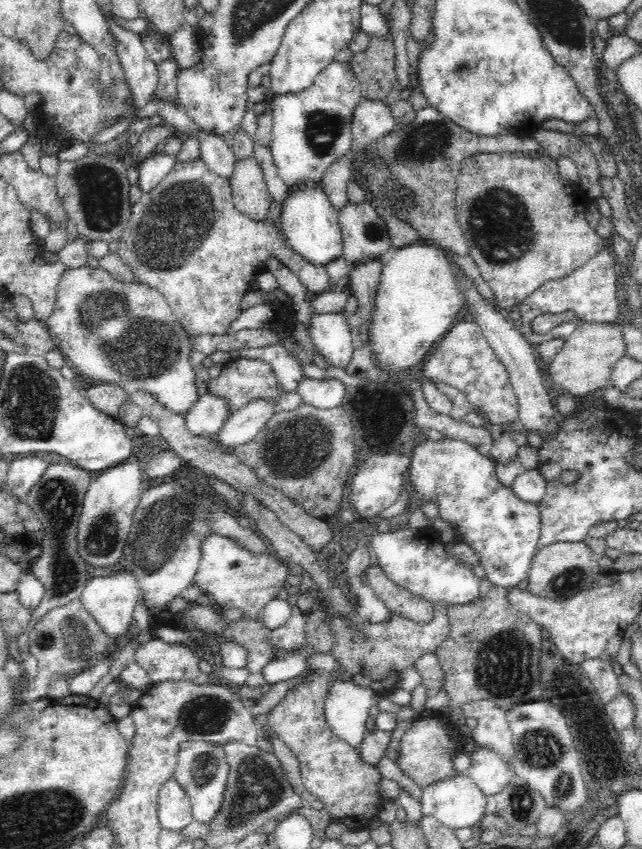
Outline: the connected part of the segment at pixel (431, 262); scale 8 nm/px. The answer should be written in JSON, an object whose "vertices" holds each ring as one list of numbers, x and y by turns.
{"vertices":[[422,238,398,250,390,250,383,256,382,261,383,269,380,282,377,283,377,296,368,322,368,349,382,374,380,380,386,380,386,374,390,374,392,378,398,372,410,370,412,366,419,364,420,360,424,360,430,348,434,348,434,342,438,344,438,340,459,320,464,312,464,305,457,282,448,272,448,261,445,260,444,253,440,252,439,245,430,239]]}

